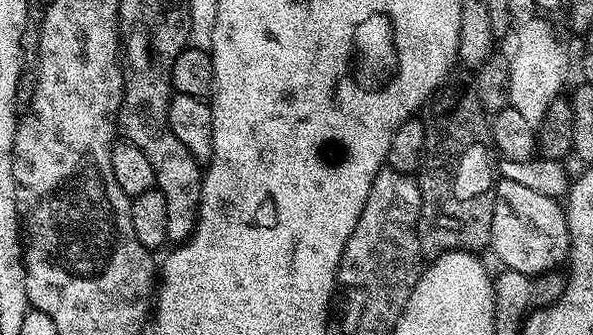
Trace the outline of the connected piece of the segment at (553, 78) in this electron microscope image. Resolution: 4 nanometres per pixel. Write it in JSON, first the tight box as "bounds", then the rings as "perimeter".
{"bounds":[509,20,569,126],"perimeter":[[[529,20],[519,28],[516,29],[517,45],[511,51],[509,61],[509,104],[519,110],[527,122],[536,126],[541,123],[543,114],[547,114],[547,106],[551,106],[551,102],[562,95],[561,87],[569,76],[569,52],[553,37],[553,28],[545,20]]]}

